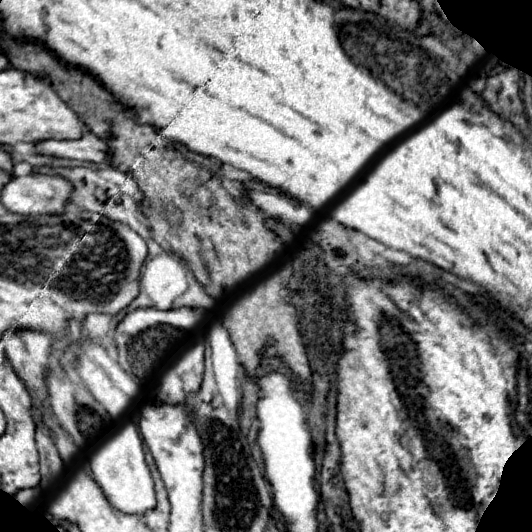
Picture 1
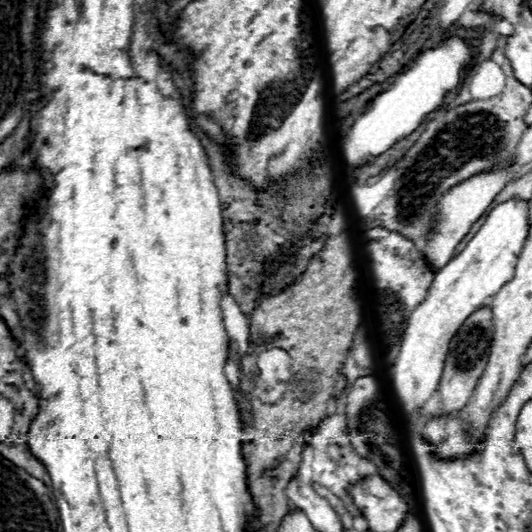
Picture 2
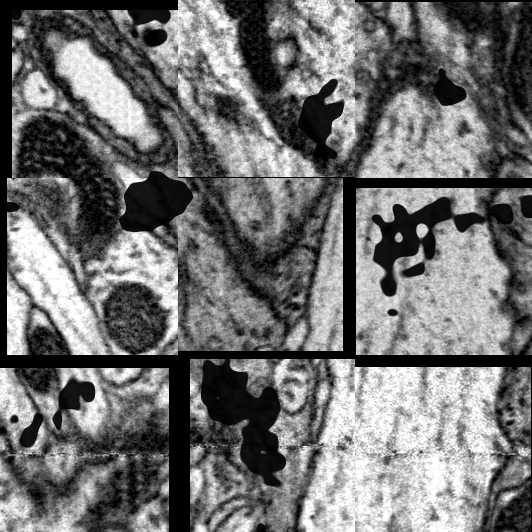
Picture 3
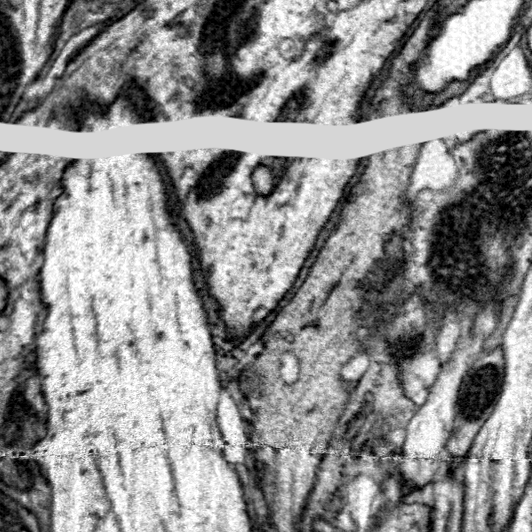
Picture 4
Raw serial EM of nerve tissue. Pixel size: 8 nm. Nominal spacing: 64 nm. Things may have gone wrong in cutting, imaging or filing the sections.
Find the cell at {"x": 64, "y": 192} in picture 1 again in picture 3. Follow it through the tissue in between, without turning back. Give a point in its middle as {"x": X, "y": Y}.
{"x": 149, "y": 530}

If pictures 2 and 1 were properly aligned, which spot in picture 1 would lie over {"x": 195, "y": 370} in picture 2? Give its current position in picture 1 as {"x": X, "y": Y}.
{"x": 244, "y": 144}

